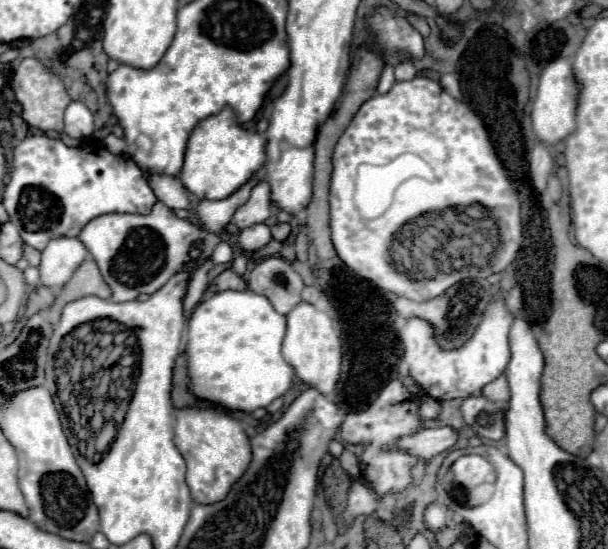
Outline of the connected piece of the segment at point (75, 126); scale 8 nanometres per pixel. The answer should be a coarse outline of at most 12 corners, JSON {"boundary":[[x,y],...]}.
{"boundary":[[81,102],[65,110],[63,132],[71,138],[93,134],[93,114]]}

